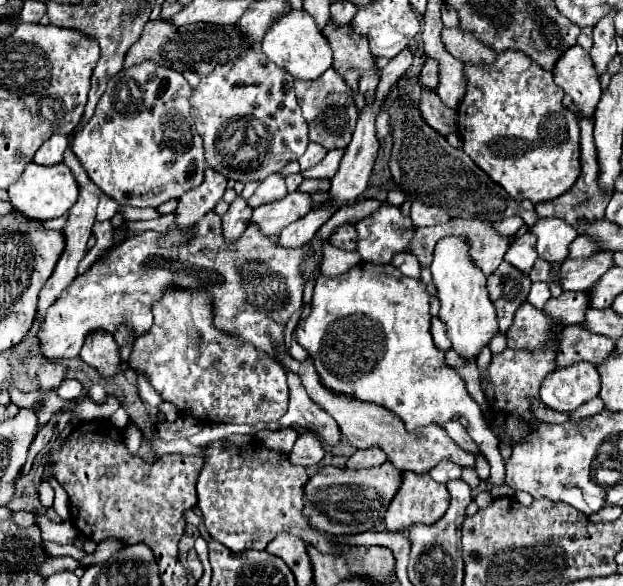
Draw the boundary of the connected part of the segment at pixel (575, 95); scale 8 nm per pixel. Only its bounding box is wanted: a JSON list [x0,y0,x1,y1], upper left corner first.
[552,44,602,118]

